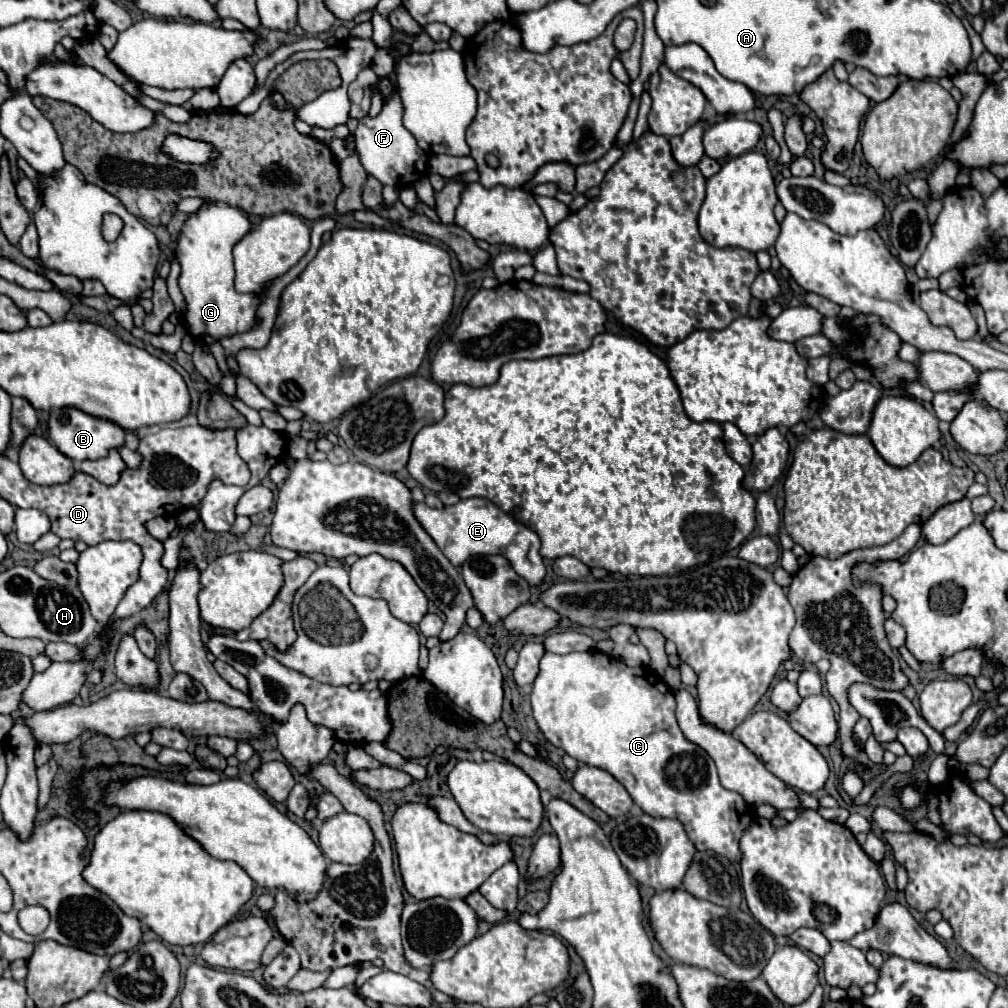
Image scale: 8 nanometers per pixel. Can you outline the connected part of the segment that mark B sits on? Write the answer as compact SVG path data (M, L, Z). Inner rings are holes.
M57 408L51 410L49 418L49 438L51 442L71 460L83 462L83 460L99 460L109 454L113 448L121 448L125 444L125 438L131 434L131 430L121 428L119 424L91 416L79 408Z

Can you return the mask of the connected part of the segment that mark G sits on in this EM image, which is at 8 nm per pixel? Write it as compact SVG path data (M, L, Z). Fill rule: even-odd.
M205 200L205 204L199 206L199 210L189 214L189 218L185 220L177 236L175 254L181 264L179 288L187 304L183 316L187 322L187 330L193 338L203 338L205 334L219 342L225 336L249 332L261 322L257 316L257 308L265 300L267 286L251 294L239 294L233 288L233 246L243 240L251 230L253 224L241 208L211 200Z

